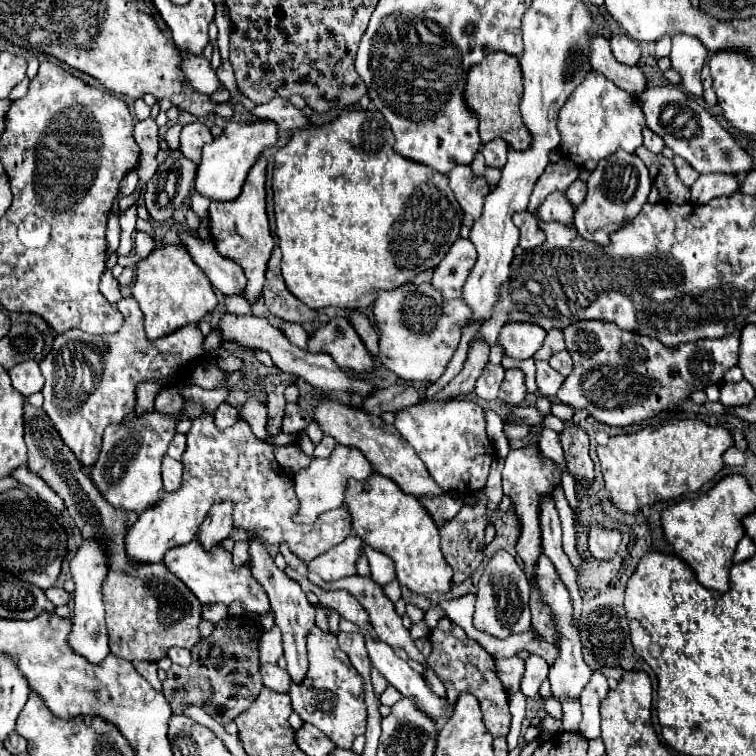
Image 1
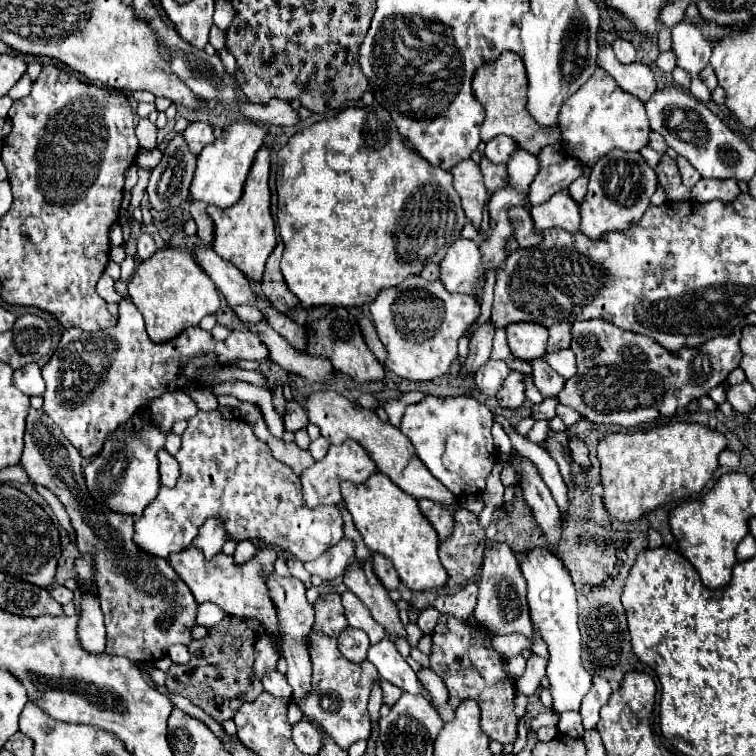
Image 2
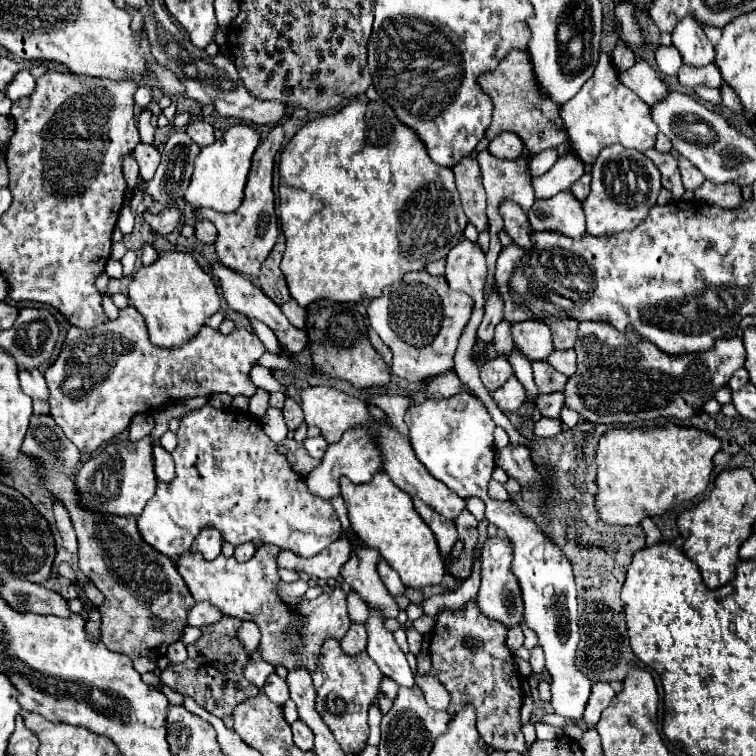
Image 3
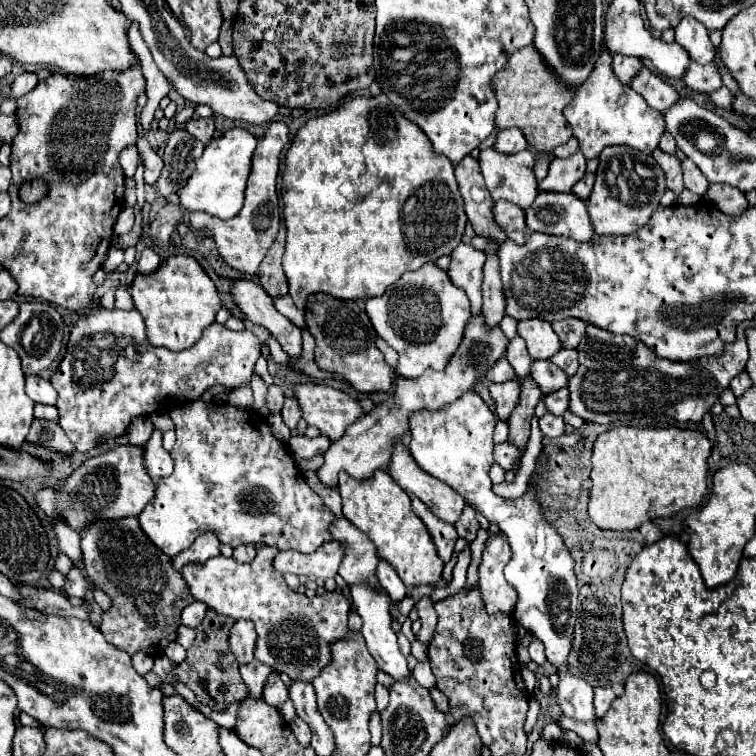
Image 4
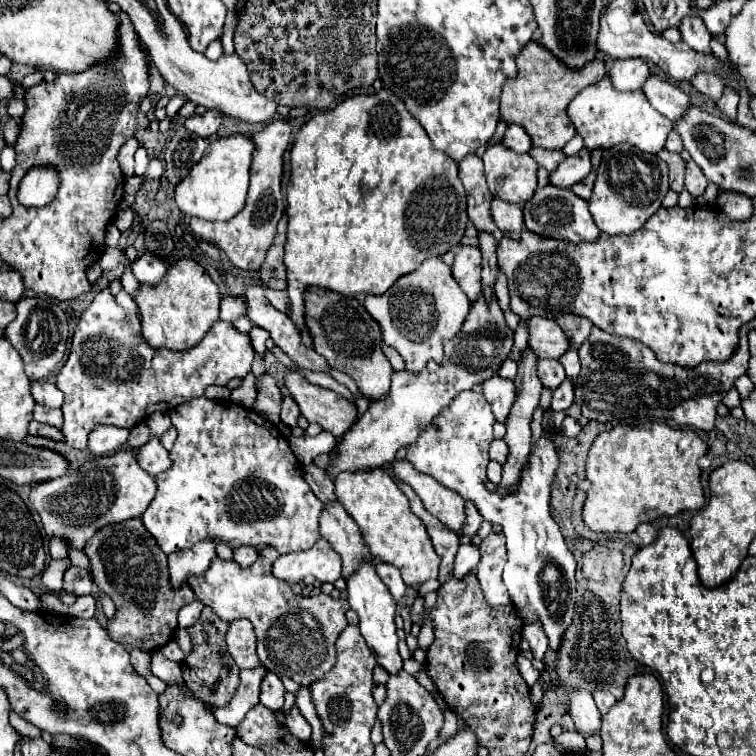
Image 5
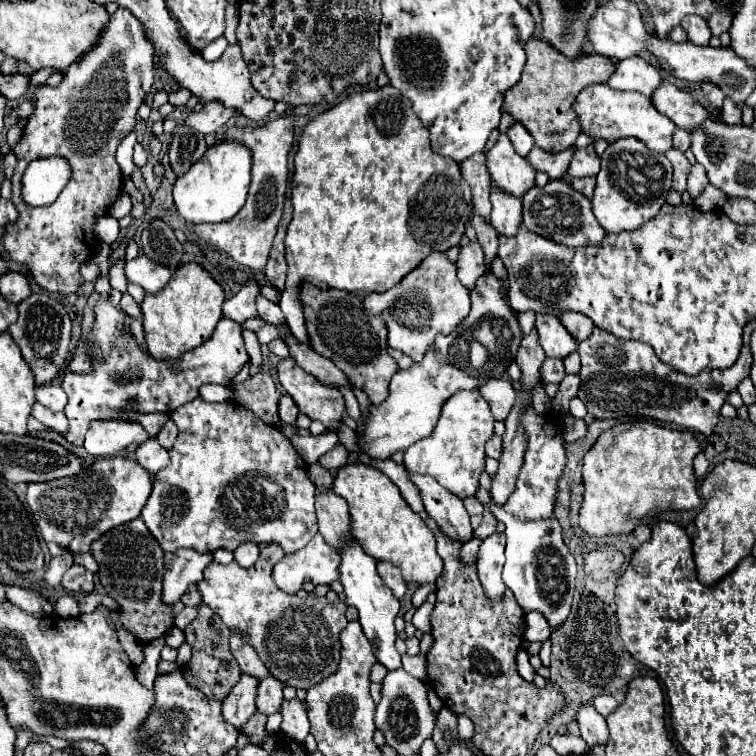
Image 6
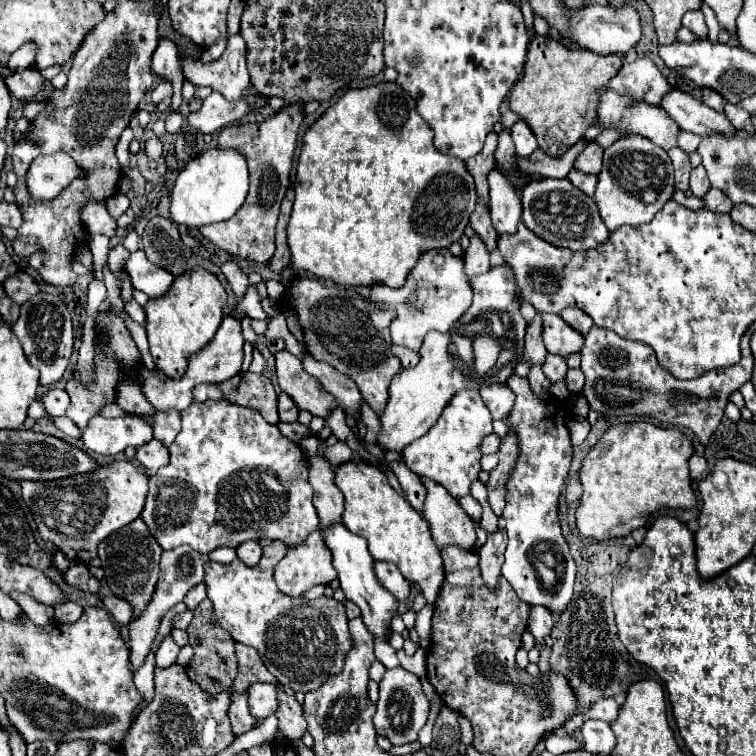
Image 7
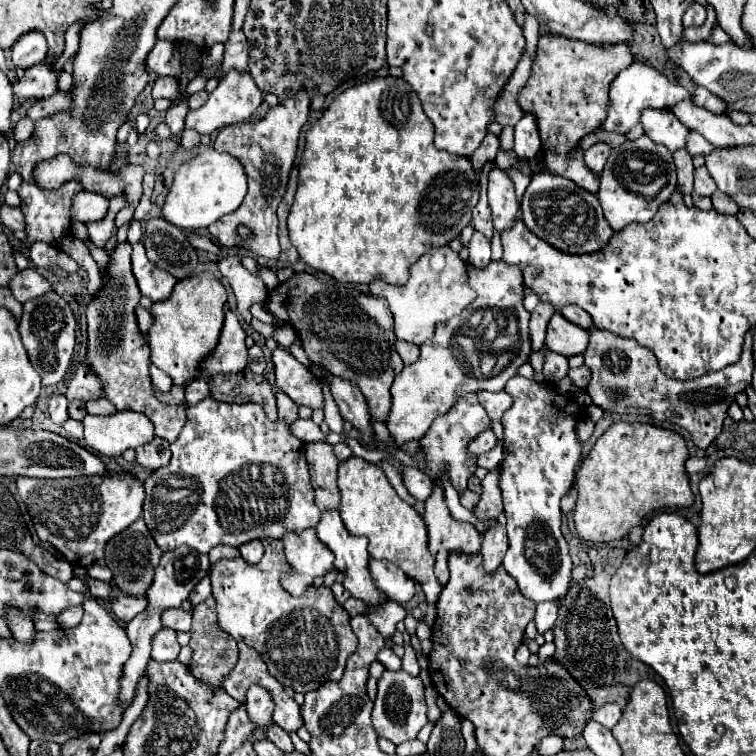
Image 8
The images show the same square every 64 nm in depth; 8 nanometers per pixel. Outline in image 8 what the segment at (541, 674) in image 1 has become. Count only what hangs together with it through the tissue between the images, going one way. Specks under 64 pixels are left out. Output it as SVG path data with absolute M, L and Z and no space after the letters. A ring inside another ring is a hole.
M540 602L536 606L536 628L540 634L544 634L548 628L552 628L552 624L556 622L558 616L558 604L556 602Z

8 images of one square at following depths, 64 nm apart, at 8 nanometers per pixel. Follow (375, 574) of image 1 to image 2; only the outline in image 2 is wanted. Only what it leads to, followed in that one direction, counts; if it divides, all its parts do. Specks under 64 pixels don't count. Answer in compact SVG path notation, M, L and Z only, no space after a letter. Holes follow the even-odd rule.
M372 554L372 558L374 558L374 574L384 584L384 588L386 590L398 590L400 578L396 576L396 570L390 564L390 560L384 558L384 556L380 556L380 554Z

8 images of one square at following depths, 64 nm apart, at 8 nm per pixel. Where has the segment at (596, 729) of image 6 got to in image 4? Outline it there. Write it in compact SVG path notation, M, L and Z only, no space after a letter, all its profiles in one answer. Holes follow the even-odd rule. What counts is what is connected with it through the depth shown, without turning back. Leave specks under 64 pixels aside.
M468 390L466 394L462 394L456 402L452 402L450 406L436 410L436 412L428 412L428 414L418 414L412 418L412 440L410 440L410 454L416 460L416 464L428 472L430 476L446 482L450 488L454 488L468 504L476 506L490 524L490 534L499 534L500 530L506 534L508 542L510 542L510 550L512 550L512 558L504 568L506 580L508 584L516 590L518 594L518 602L514 608L514 616L516 622L522 624L526 630L534 632L546 646L546 658L558 668L558 676L560 676L560 684L556 688L558 692L558 702L562 708L562 714L568 718L574 718L578 722L596 722L596 710L592 704L594 692L592 686L586 684L584 680L576 678L574 674L568 672L566 666L566 658L570 652L570 644L572 644L572 632L574 632L574 622L576 622L576 606L578 606L578 590L576 590L576 576L574 576L574 560L568 552L568 548L564 546L562 536L550 526L550 522L544 518L542 506L538 502L538 494L536 494L536 484L540 482L540 474L532 476L532 486L526 490L524 496L516 498L516 500L508 500L502 496L496 496L492 492L492 482L488 476L490 464L492 464L492 446L494 446L493 434L497 418L490 410L490 406L480 398L480 394L476 390Z

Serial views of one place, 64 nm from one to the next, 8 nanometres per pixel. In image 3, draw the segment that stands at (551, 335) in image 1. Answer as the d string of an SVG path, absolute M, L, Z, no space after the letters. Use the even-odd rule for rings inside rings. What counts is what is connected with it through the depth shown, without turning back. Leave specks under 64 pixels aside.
M558 320L558 322L550 324L556 350L574 348L576 336L578 336L578 324L580 324L578 320Z

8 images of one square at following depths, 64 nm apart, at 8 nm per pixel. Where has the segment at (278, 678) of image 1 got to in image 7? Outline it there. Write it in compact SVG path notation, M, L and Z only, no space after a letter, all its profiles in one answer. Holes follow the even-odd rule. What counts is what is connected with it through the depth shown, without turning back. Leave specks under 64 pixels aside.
M252 684L248 688L248 706L250 706L250 714L256 720L268 718L278 708L276 688L272 684Z

